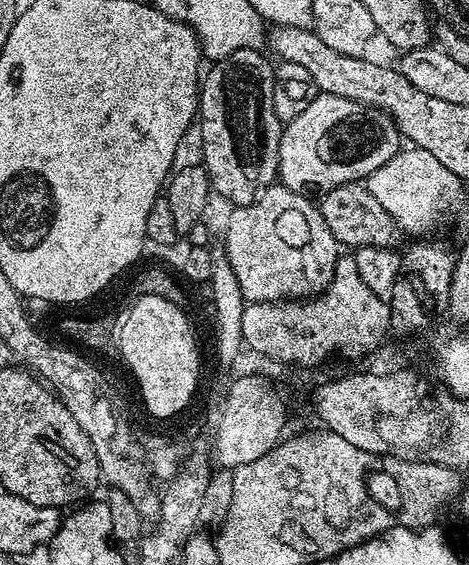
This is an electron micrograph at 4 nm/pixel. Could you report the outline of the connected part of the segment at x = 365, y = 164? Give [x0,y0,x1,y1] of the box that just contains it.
[278,92,400,196]

